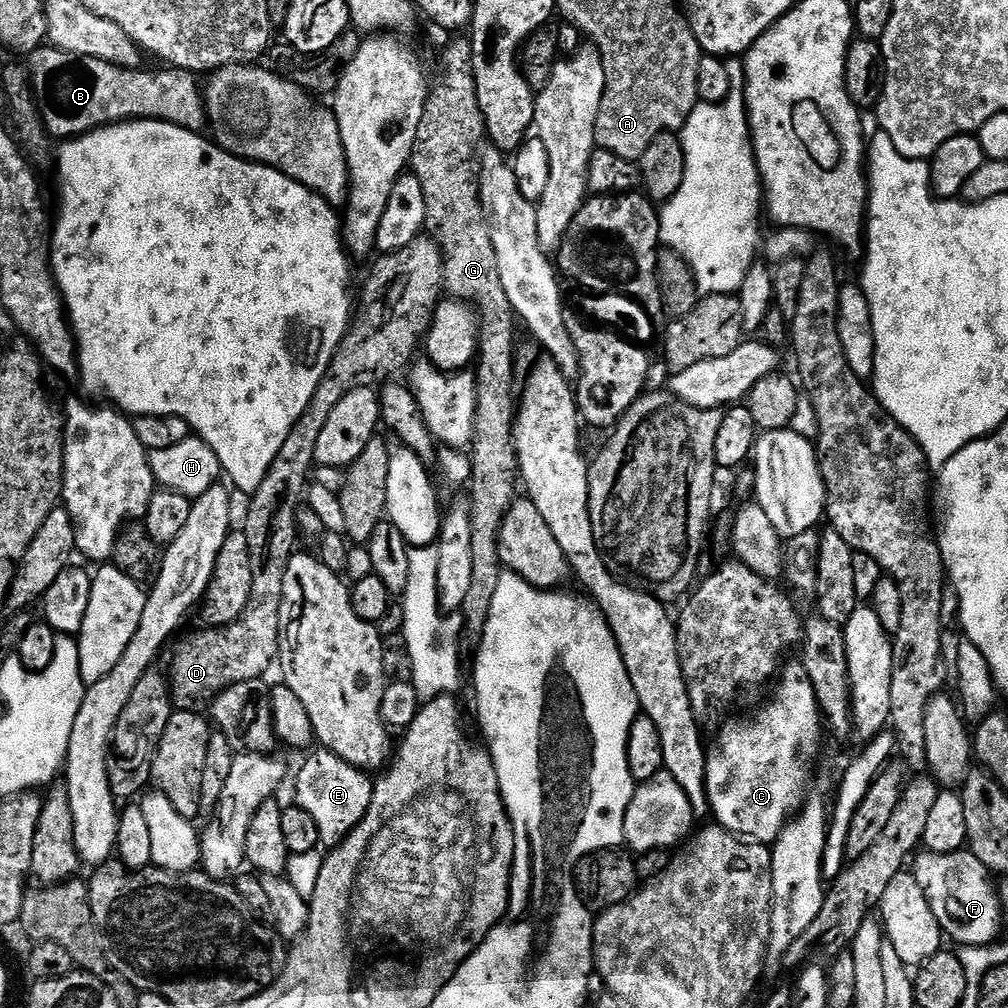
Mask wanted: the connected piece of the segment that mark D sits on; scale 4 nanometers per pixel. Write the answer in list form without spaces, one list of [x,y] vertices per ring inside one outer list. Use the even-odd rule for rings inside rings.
[[[251,548],[254,563],[257,567],[254,586],[252,587],[254,599],[248,608],[240,615],[239,620],[223,626],[205,627],[205,632],[196,632],[189,640],[180,644],[176,657],[172,660],[172,674],[170,673],[171,696],[173,701],[181,709],[192,710],[196,704],[207,705],[216,699],[222,690],[234,686],[238,682],[247,680],[259,680],[265,675],[264,671],[276,660],[276,655],[282,652],[282,620],[280,624],[280,596],[285,595],[284,571],[272,570],[268,562],[268,550],[266,548]]]

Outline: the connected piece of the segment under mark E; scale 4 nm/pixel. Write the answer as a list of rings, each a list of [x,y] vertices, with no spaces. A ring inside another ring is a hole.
[[[327,750],[313,751],[308,761],[296,776],[295,803],[310,814],[317,823],[320,839],[328,846],[335,846],[346,839],[362,822],[372,801],[373,781],[368,781],[369,773],[356,768],[338,754]]]

